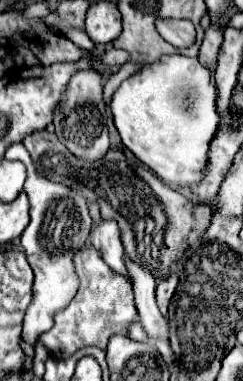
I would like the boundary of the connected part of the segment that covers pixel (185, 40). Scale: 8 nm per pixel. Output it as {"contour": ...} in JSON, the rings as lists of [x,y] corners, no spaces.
{"contour":[[[158,20],[156,28],[160,36],[176,48],[188,48],[196,40],[196,30],[190,20]]]}

